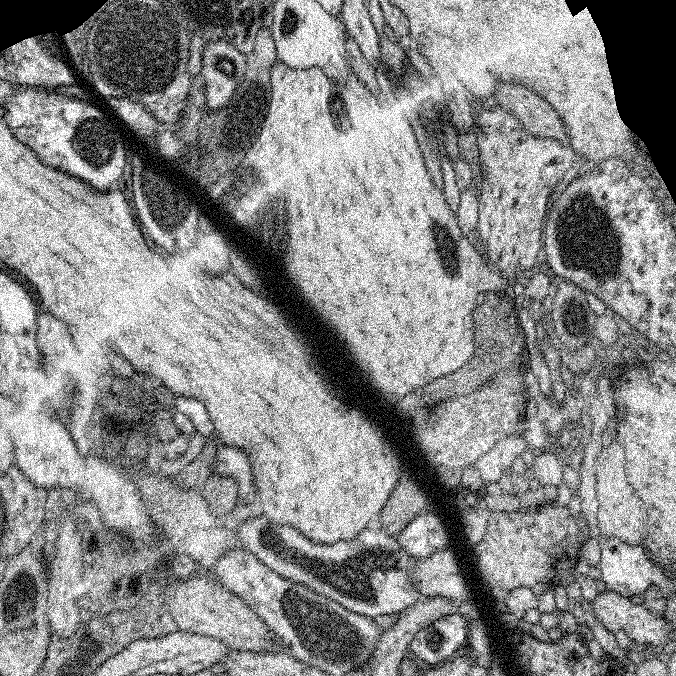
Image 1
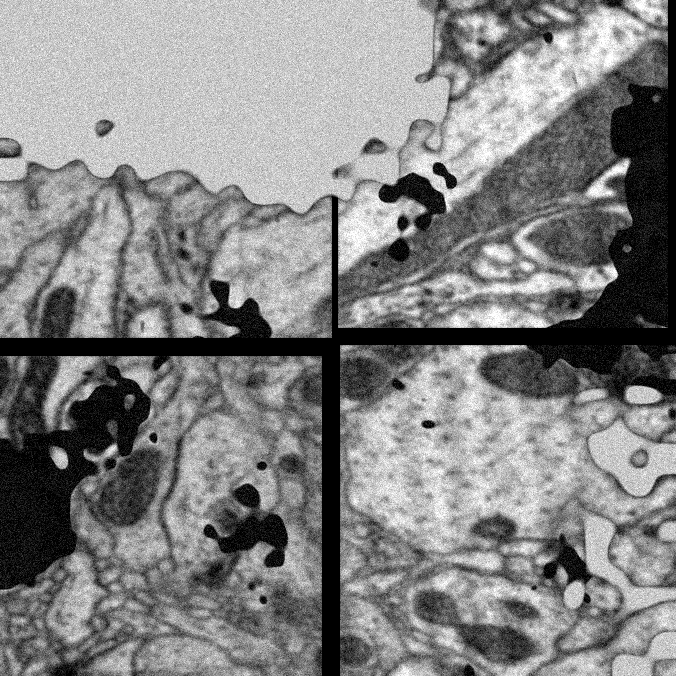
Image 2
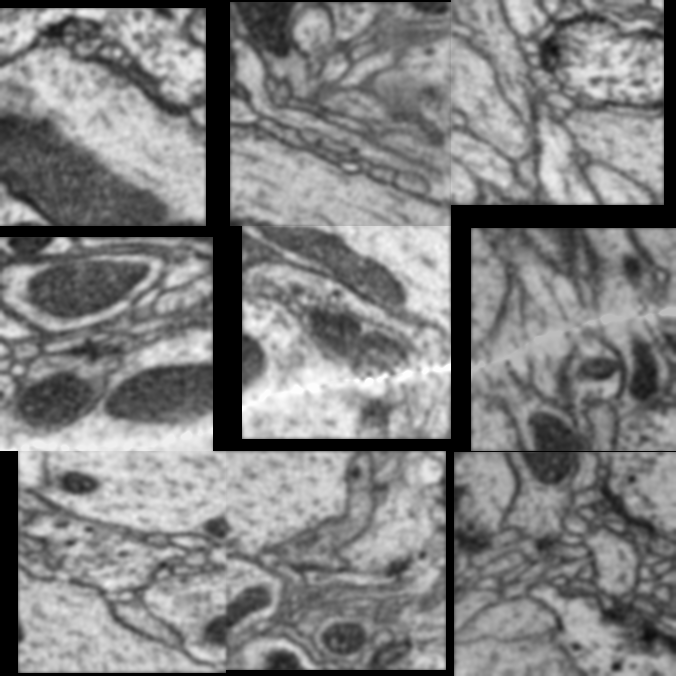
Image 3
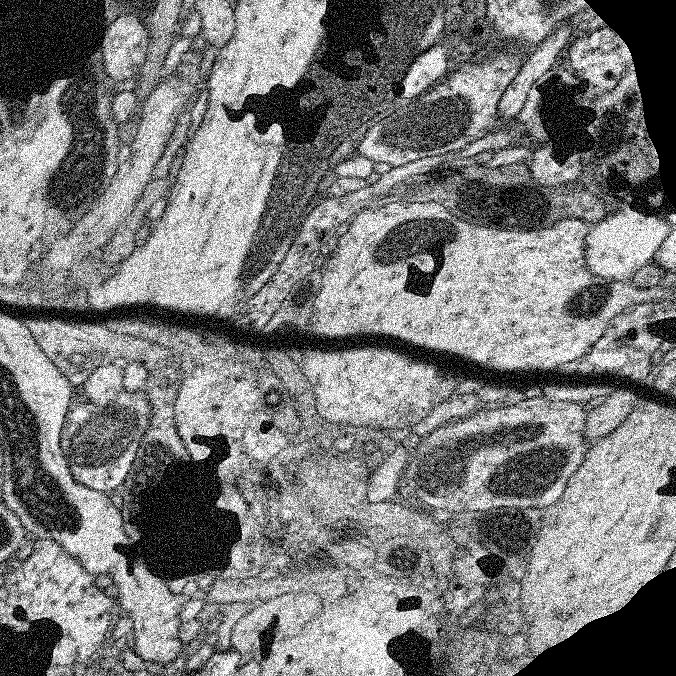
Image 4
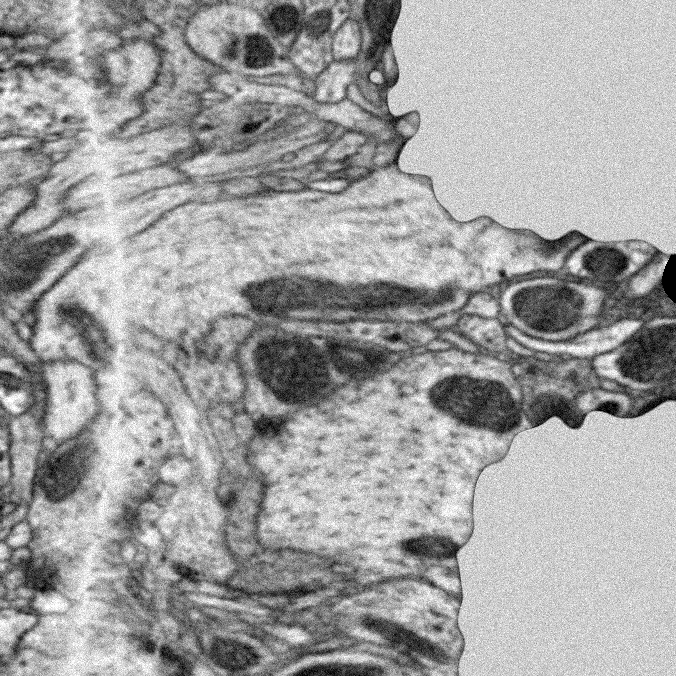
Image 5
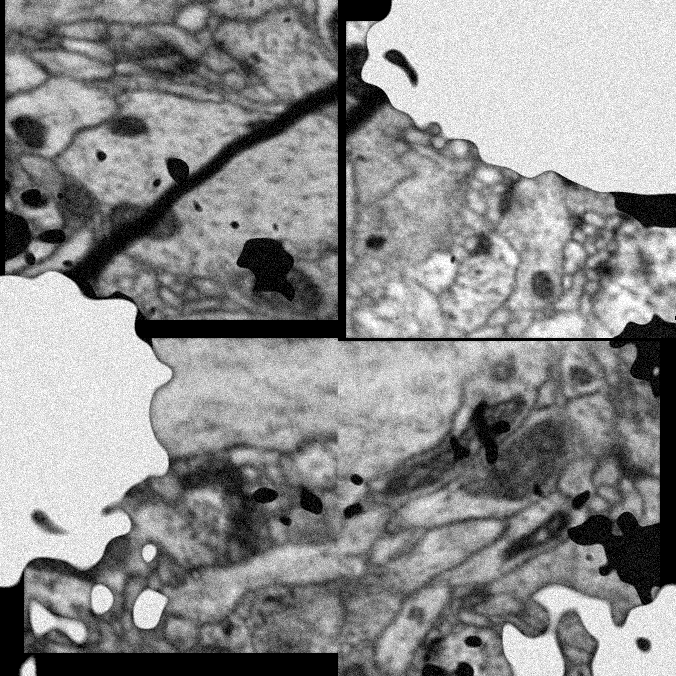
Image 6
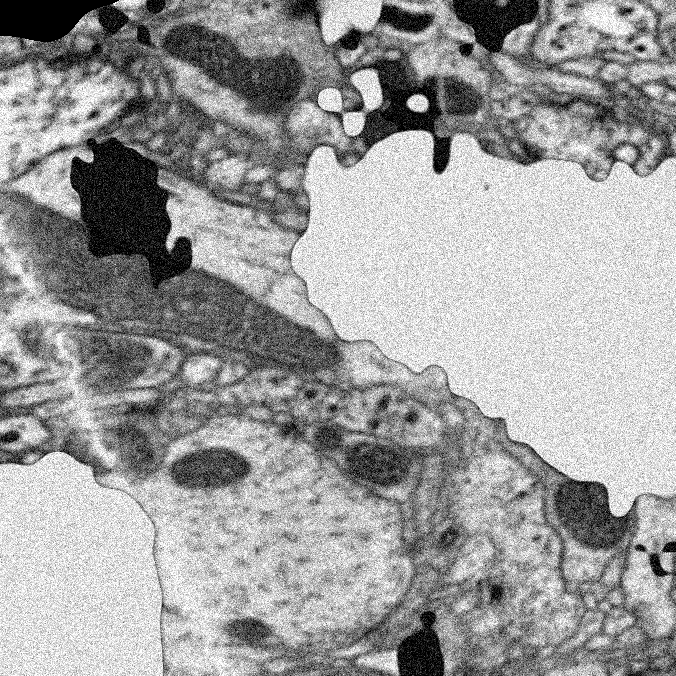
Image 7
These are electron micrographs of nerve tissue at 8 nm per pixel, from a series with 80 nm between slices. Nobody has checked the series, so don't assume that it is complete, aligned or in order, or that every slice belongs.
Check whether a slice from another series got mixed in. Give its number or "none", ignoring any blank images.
none

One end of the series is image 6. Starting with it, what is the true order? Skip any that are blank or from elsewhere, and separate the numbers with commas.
6, 1, 5, 3, 2, 4, 7

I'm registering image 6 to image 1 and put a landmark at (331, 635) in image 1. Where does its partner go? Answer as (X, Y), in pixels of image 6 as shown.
(519, 465)

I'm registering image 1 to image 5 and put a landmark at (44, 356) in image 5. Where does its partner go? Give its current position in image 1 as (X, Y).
(397, 601)

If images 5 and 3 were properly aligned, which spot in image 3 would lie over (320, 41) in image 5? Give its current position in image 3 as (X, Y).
(347, 6)

